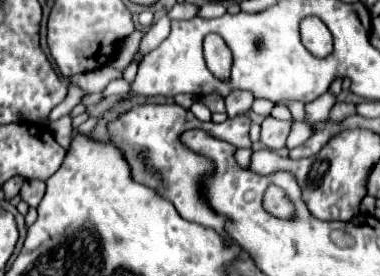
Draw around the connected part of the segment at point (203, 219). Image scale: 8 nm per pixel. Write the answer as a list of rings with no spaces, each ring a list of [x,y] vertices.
[[[139,104],[135,108],[131,108],[129,112],[121,114],[117,120],[113,120],[109,124],[109,134],[111,134],[109,140],[113,144],[117,144],[117,148],[123,150],[125,160],[131,164],[133,180],[137,180],[145,186],[151,186],[163,198],[173,202],[173,206],[177,208],[177,212],[185,220],[209,226],[209,228],[213,228],[219,234],[229,238],[229,234],[223,228],[225,218],[215,214],[205,204],[205,200],[201,198],[201,192],[199,192],[199,182],[197,180],[203,174],[209,174],[213,166],[203,156],[199,156],[199,154],[191,152],[189,148],[185,148],[179,142],[179,134],[191,130],[191,128],[199,128],[199,130],[205,130],[215,138],[221,138],[221,140],[233,144],[233,146],[251,148],[249,126],[251,126],[251,120],[247,116],[235,116],[235,118],[227,118],[221,124],[215,124],[215,122],[197,120],[189,110],[185,110],[177,104]]]

